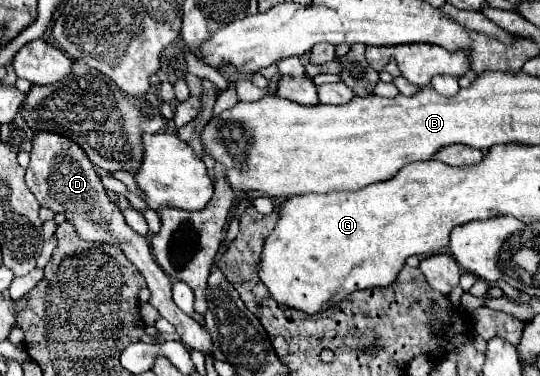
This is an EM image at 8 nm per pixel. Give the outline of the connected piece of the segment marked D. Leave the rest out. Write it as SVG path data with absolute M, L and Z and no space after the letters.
M38 131L34 141L32 141L32 151L30 151L30 165L26 169L26 185L38 199L40 207L52 209L54 213L64 213L66 221L70 221L78 233L80 239L92 241L92 243L110 243L122 249L128 261L132 261L138 271L144 275L148 289L152 293L150 303L160 311L164 319L168 319L174 327L180 339L190 347L198 349L206 355L212 355L212 339L208 331L198 325L192 317L184 315L174 299L172 299L172 283L168 275L156 265L148 241L140 237L136 231L132 231L122 215L122 211L116 207L116 203L108 197L100 175L94 171L92 161L84 153L80 145L76 145L72 139L60 133L48 133L48 131Z

